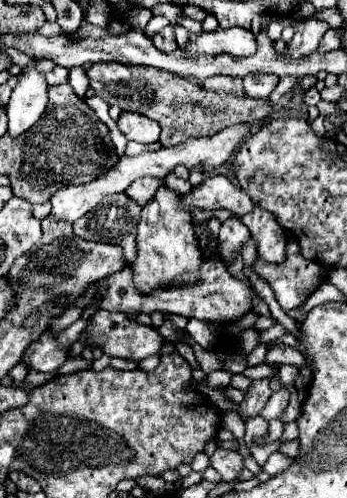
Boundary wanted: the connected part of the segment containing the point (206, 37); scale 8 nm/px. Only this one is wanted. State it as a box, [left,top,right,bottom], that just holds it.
[183,28,257,56]

